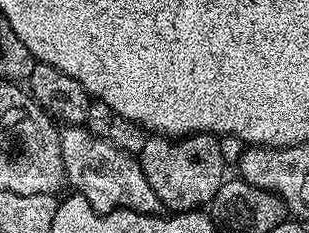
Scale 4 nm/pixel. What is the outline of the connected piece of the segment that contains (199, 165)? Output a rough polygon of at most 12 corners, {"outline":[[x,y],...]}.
{"outline":[[211,134],[146,137],[143,176],[166,211],[201,210],[226,185]]}

